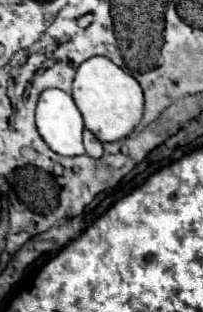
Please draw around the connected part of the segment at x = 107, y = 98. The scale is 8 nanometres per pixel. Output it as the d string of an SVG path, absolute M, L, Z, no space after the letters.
M92 56L76 70L72 98L84 118L84 126L100 138L100 142L114 142L126 138L142 118L144 94L136 78L124 72L106 56Z

